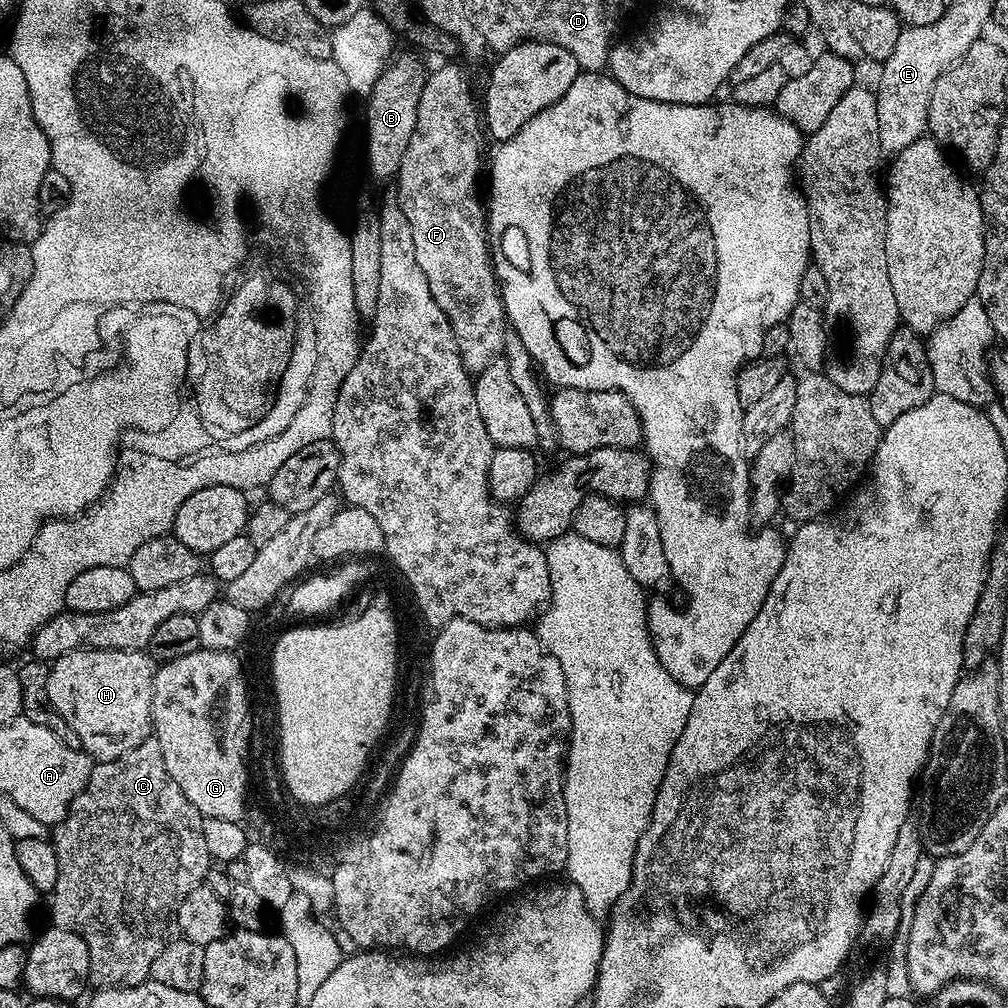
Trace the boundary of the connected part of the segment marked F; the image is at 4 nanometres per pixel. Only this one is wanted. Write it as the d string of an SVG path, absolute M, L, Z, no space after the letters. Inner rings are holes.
M444 62L441 68L436 68L432 73L427 74L420 90L420 101L417 106L417 125L414 126L414 132L410 137L410 144L402 156L400 169L395 172L394 183L396 182L396 196L398 207L406 218L410 218L410 230L414 230L414 254L418 258L418 266L422 266L422 274L426 274L426 282L430 282L430 294L434 294L434 302L442 306L450 326L454 330L454 338L458 342L458 350L465 368L469 373L479 374L493 363L503 353L503 338L510 329L508 314L504 312L504 298L501 285L498 283L498 272L488 261L488 243L489 237L486 235L486 212L475 200L476 183L480 180L480 132L482 136L482 118L478 113L478 100L472 97L472 88L468 85L468 76L459 68L456 62Z

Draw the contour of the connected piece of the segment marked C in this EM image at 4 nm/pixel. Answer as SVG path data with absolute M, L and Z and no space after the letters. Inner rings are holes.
M155 738L143 740L134 751L122 754L113 760L101 760L93 767L90 778L81 792L73 798L68 806L68 816L62 823L51 829L50 839L54 846L54 854L58 854L58 882L54 882L54 890L47 897L48 912L52 915L51 923L62 930L70 930L86 942L86 950L90 950L91 979L100 986L113 988L133 988L144 983L152 975L154 958L162 954L167 946L170 933L174 928L176 908L191 890L203 885L210 861L206 850L206 838L202 838L202 822L198 809L180 792L179 786L172 783L170 774L166 774L166 762L162 762L162 750Z

